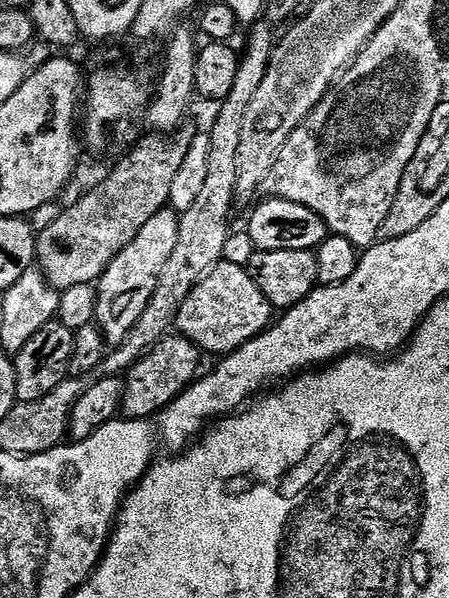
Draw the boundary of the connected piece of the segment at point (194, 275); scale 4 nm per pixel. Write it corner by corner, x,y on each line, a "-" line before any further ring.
265,19
251,24
248,31
250,31
250,38
246,41
246,54
245,51
241,54
239,70
232,91
229,91
227,97
217,106
218,114
215,115
214,122
208,126
210,146
208,147
208,176
204,187
200,191
196,203
192,203
192,207
188,207
188,211
181,213
178,218
180,235
176,235
176,248
172,250
172,259
168,259
168,263
164,263
164,271
160,271
156,291
152,295
152,299
148,299
148,307
144,307
144,315
140,315
136,327
132,327
132,331
122,340
121,345
113,351
107,352
102,361
101,376
116,377
125,374
126,370
131,369
153,345
167,336
175,328
178,312
184,299
199,285
203,277
212,272
218,266
219,261
227,256
226,244
230,241
230,208
233,207
234,201
236,202
236,155
240,155
240,131
244,131
244,115
248,115
248,103
252,103
252,95
256,95
260,83
264,83
264,75
268,75
268,63
272,59
276,44
275,26

